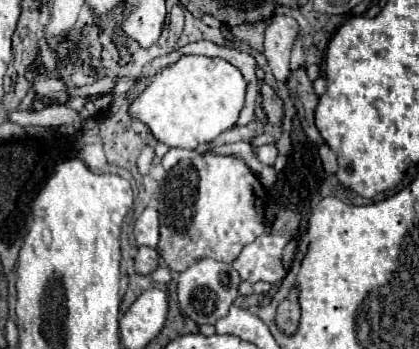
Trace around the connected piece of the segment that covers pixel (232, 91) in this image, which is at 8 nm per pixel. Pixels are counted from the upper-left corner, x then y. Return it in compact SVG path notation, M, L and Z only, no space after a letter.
M183 55L163 67L129 105L129 115L145 123L151 135L179 149L195 149L231 129L245 103L245 79L237 67L219 57Z

